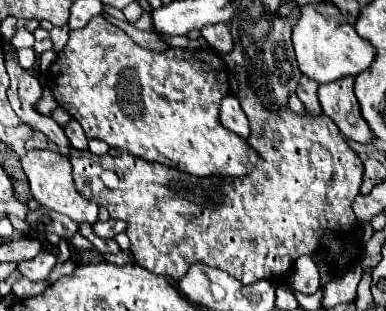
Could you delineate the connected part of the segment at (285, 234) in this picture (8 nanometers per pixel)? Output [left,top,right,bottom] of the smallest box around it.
[70,68,364,284]

